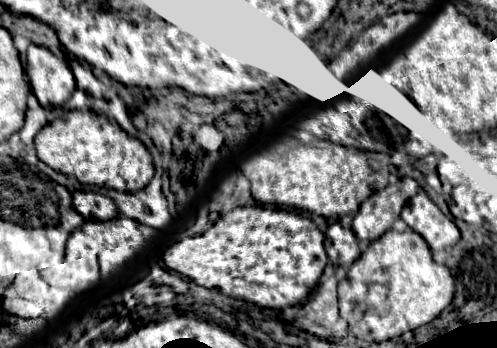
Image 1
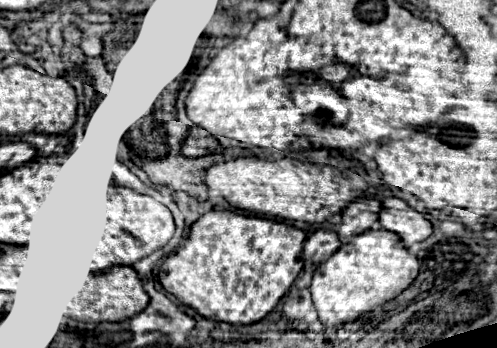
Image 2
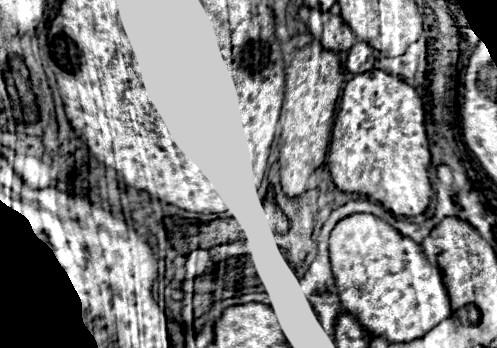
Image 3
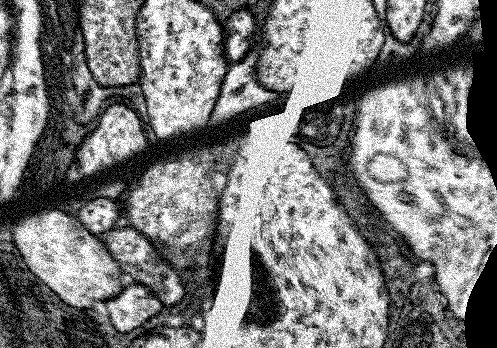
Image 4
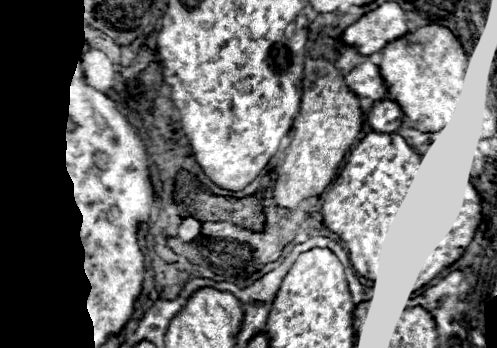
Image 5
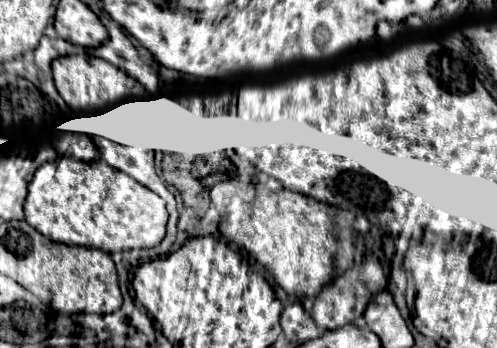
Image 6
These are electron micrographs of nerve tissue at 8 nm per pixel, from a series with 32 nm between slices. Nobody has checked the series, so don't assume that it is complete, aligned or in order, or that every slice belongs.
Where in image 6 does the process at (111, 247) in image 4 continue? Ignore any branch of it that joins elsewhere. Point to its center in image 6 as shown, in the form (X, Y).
(335, 308)

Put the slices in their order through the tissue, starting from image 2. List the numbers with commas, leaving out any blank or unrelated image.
2, 5, 3, 1, 6, 4

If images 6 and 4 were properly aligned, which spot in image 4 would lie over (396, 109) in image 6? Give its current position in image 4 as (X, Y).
(322, 323)

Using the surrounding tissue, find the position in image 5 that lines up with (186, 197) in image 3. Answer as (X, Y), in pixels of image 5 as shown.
(216, 164)

